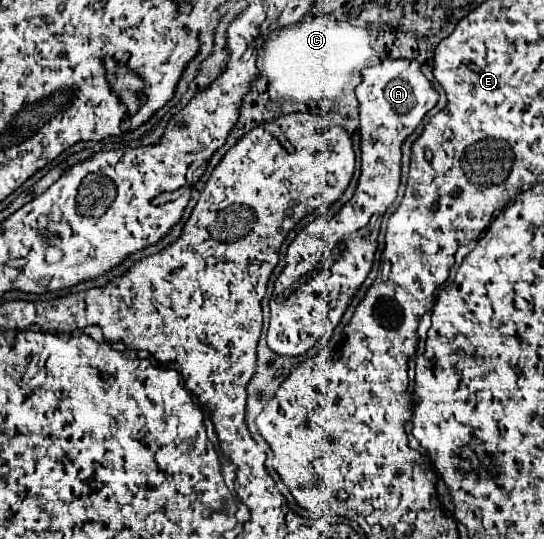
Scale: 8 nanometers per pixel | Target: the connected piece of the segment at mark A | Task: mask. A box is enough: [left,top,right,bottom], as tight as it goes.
[267,60,439,356]

